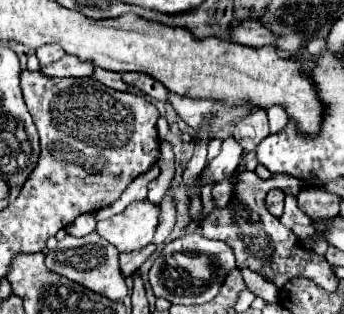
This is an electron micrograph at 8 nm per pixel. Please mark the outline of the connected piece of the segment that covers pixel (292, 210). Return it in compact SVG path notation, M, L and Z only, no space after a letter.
M293 195L285 197L285 211L281 215L281 221L285 227L293 227L295 223L299 225L313 225L313 219L309 215L305 215L299 207L297 207L297 199Z

